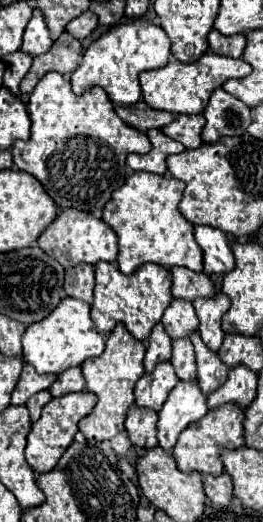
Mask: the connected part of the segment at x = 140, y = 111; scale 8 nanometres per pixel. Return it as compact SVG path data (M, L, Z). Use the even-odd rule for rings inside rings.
M143 100L137 102L137 106L115 106L115 112L125 124L141 132L147 132L149 128L163 128L175 118L175 114L165 114L165 110L149 110Z

